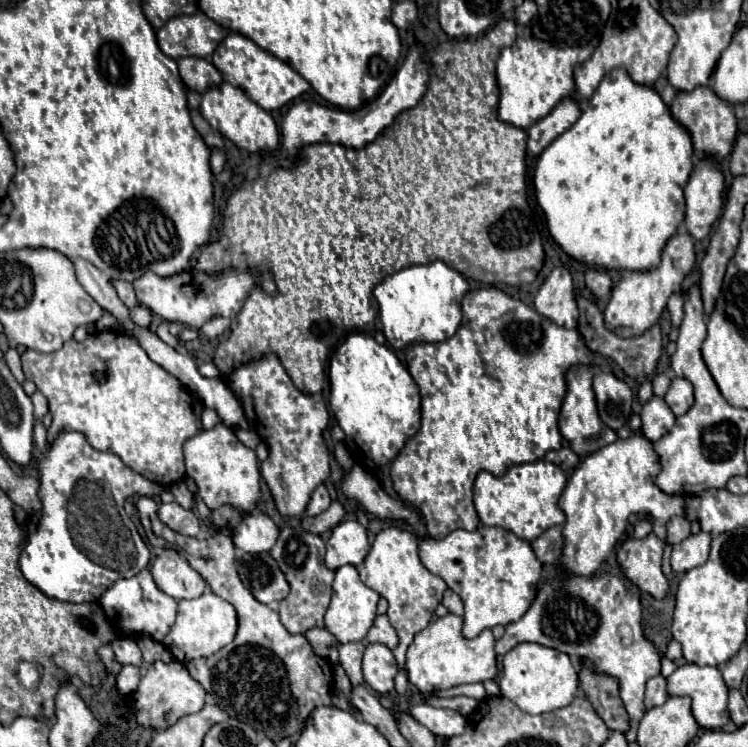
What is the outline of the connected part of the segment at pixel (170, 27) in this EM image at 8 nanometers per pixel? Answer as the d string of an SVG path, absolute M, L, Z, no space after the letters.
M198 11L194 15L172 17L156 37L164 55L172 59L188 55L210 57L220 45L220 39L228 37L228 29L220 27L216 21Z

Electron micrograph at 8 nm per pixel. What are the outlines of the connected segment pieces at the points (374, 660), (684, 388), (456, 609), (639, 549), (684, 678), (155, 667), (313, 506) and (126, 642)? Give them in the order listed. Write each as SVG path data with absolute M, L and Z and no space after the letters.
M368 643L364 649L362 659L362 671L364 681L376 691L376 693L390 693L394 689L394 677L398 673L396 659L392 651L382 643Z
M672 377L672 383L664 395L664 401L668 403L668 407L672 409L672 413L684 415L692 403L694 403L694 389L692 383L688 383L688 379L680 379L680 377Z
M446 589L444 599L442 599L442 605L444 605L450 613L454 613L454 615L462 615L462 611L464 611L462 599L460 599L452 589Z
M650 533L644 539L628 537L618 547L618 565L624 577L654 599L664 599L670 589L668 579L662 573L662 553L664 543L656 533Z
M684 663L666 679L666 691L670 697L688 695L692 699L692 715L696 723L704 729L722 729L730 721L728 687L722 679L722 673L716 667L700 667L694 663Z
M156 661L148 667L138 689L134 691L134 715L142 727L162 731L172 727L172 723L182 719L184 715L200 711L204 707L204 695L206 695L204 687L190 677L190 673L182 663Z
M318 485L318 487L314 489L314 493L312 493L312 499L310 499L308 507L306 507L306 515L316 517L316 515L320 515L322 511L326 511L326 509L330 507L330 503L332 503L332 499L330 499L330 495L328 495L326 485Z
M120 637L120 639L112 641L112 649L114 649L114 657L116 657L118 663L134 665L134 667L144 667L142 651L140 651L140 647L138 647L138 643L134 639Z

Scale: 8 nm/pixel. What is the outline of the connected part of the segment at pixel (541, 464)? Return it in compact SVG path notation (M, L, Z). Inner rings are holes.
M540 459L526 465L514 465L502 477L488 471L478 473L474 482L474 505L482 525L502 527L524 541L532 541L548 527L564 523L564 513L558 509L558 497L564 487L566 473L554 463Z

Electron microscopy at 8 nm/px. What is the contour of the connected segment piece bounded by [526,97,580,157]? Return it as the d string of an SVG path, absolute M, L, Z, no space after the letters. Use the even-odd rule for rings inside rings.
M574 97L564 99L550 115L546 115L528 129L526 153L532 157L540 155L544 147L548 147L558 135L562 135L568 127L572 127L578 117L580 117L578 101Z

